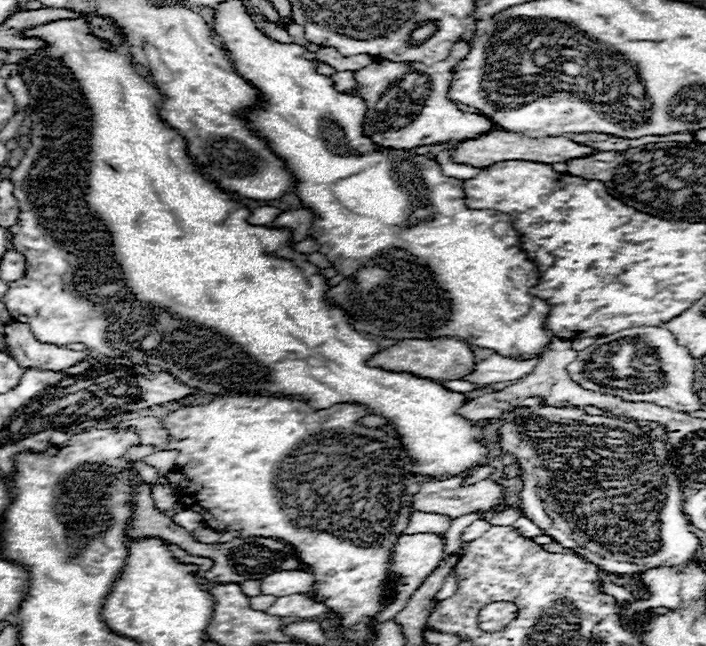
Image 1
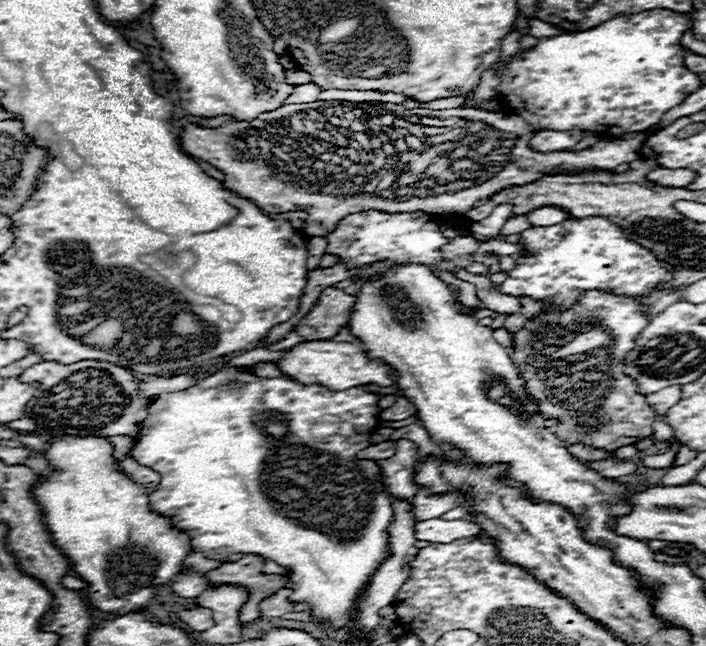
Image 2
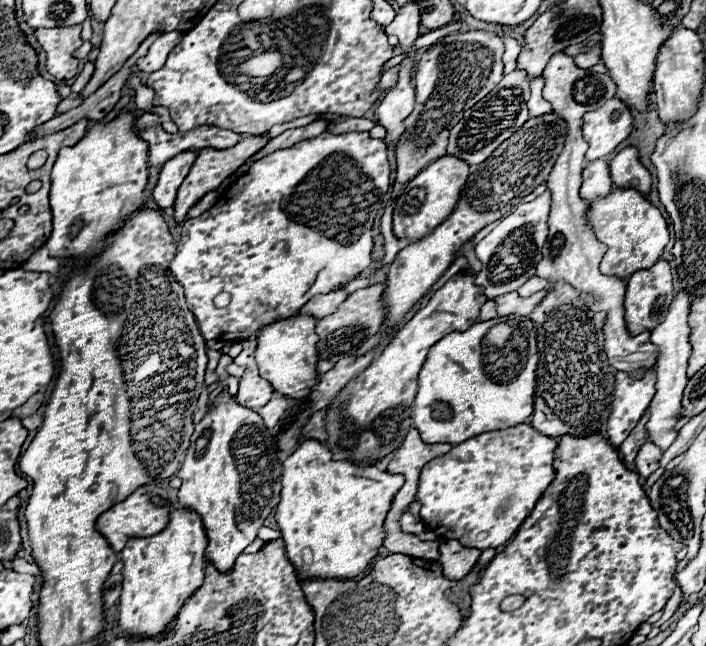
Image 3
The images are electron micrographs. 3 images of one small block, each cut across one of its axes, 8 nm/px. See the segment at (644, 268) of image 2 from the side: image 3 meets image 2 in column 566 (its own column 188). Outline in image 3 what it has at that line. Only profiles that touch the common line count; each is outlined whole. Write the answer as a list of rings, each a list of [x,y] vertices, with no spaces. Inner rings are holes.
[[[322,132],[318,138],[302,140],[302,142],[294,144],[292,148],[276,150],[274,154],[268,154],[266,158],[254,162],[252,168],[228,190],[230,198],[226,198],[222,204],[216,204],[214,208],[206,210],[202,216],[186,220],[182,224],[182,238],[176,242],[178,252],[174,256],[174,260],[170,262],[170,270],[176,276],[176,280],[184,286],[188,308],[194,312],[202,336],[206,340],[214,340],[214,338],[246,340],[246,338],[254,336],[262,326],[268,326],[276,320],[284,320],[284,318],[290,318],[294,314],[298,314],[298,310],[304,306],[304,302],[308,302],[312,296],[316,296],[324,290],[338,290],[346,282],[354,280],[362,270],[366,270],[372,262],[372,258],[370,258],[370,252],[372,252],[372,236],[370,236],[372,224],[374,224],[376,212],[380,210],[380,196],[386,194],[386,190],[390,186],[388,184],[388,174],[390,174],[390,168],[388,168],[388,156],[386,156],[384,140],[370,138],[368,132],[348,132],[348,134]],[[220,292],[232,294],[232,300],[226,308],[216,308],[214,302],[212,302],[214,296],[220,294]]]

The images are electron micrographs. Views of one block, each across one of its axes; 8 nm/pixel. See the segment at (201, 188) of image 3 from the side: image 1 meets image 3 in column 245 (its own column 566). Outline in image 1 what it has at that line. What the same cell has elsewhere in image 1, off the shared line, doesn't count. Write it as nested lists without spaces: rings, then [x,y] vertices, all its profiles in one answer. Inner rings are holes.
[[[492,130],[486,136],[480,136],[476,140],[460,142],[454,150],[452,160],[460,164],[470,164],[474,168],[492,166],[496,162],[506,160],[528,160],[528,162],[544,162],[544,164],[556,164],[556,162],[570,162],[572,158],[584,158],[588,154],[594,154],[596,150],[584,144],[576,144],[564,136],[546,136],[546,138],[528,138],[524,134],[506,132],[506,130]]]

